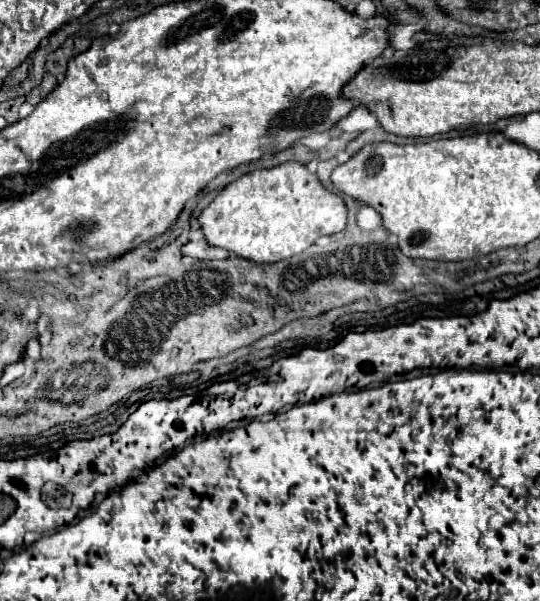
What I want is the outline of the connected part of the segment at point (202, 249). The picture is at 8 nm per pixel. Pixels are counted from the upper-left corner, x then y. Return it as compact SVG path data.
M206 239L186 243L186 245L182 247L182 253L184 253L184 255L190 255L190 257L194 257L194 259L200 259L200 261L204 261L204 259L226 259L226 257L230 257L230 253L228 253L226 249L212 247L212 245L208 245Z

